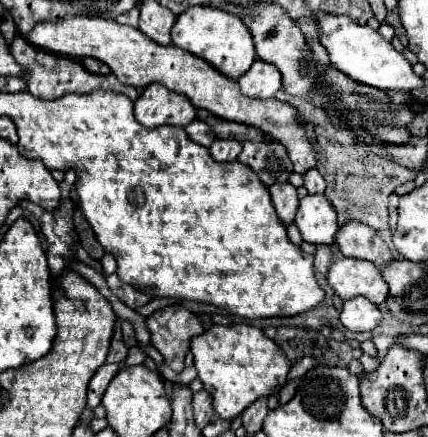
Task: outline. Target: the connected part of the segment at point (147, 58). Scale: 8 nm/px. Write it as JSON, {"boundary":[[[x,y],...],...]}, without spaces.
{"boundary":[[[69,16],[59,22],[43,22],[37,24],[35,30],[29,34],[29,42],[51,50],[61,56],[71,58],[97,58],[105,62],[111,72],[129,86],[145,88],[151,82],[159,82],[167,86],[169,90],[177,94],[185,94],[195,108],[205,108],[211,114],[233,120],[245,126],[253,126],[261,130],[265,136],[271,136],[271,140],[281,142],[287,148],[287,154],[293,162],[294,171],[303,174],[314,168],[317,164],[315,150],[311,142],[307,142],[307,136],[303,134],[303,126],[295,122],[295,108],[287,106],[285,102],[279,102],[277,98],[249,98],[243,96],[239,90],[237,80],[231,80],[223,76],[219,70],[211,68],[209,62],[179,50],[177,46],[159,46],[151,38],[147,38],[143,32],[131,26],[123,26],[115,20],[103,20],[103,18],[89,18],[89,16]]]}

